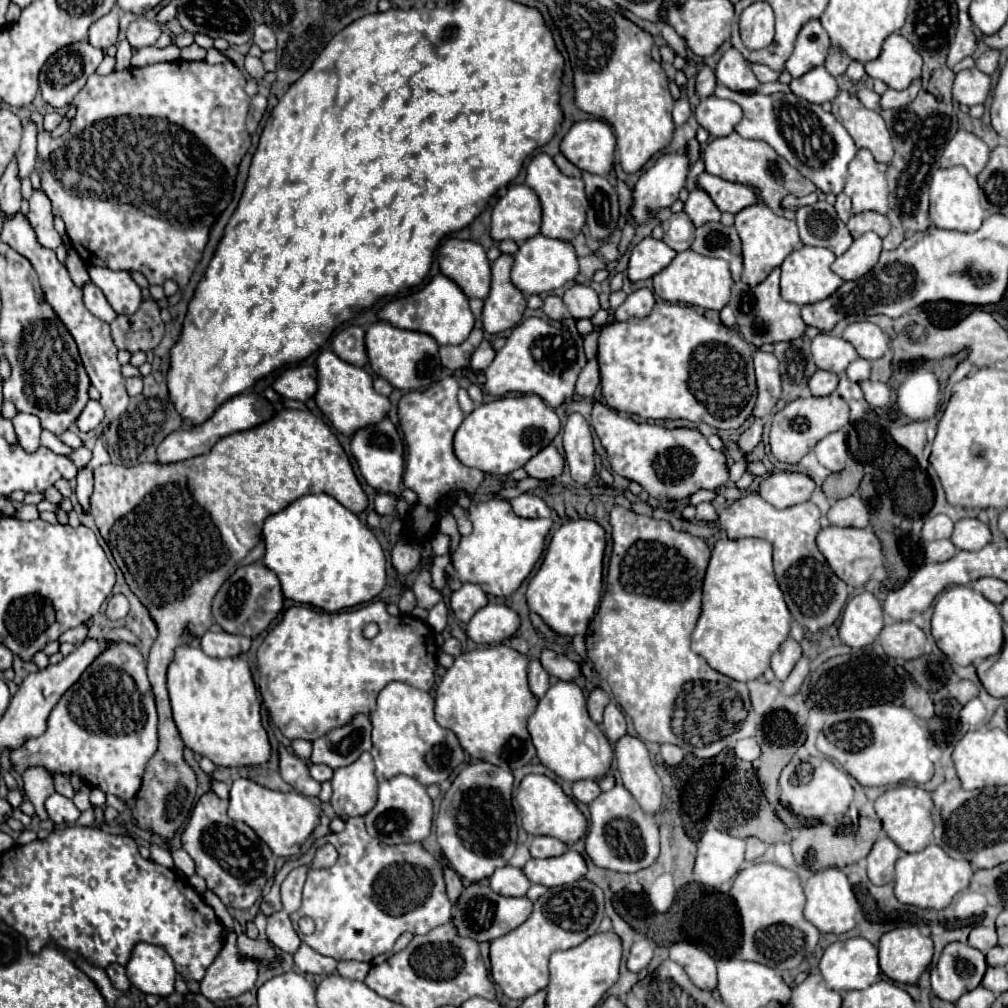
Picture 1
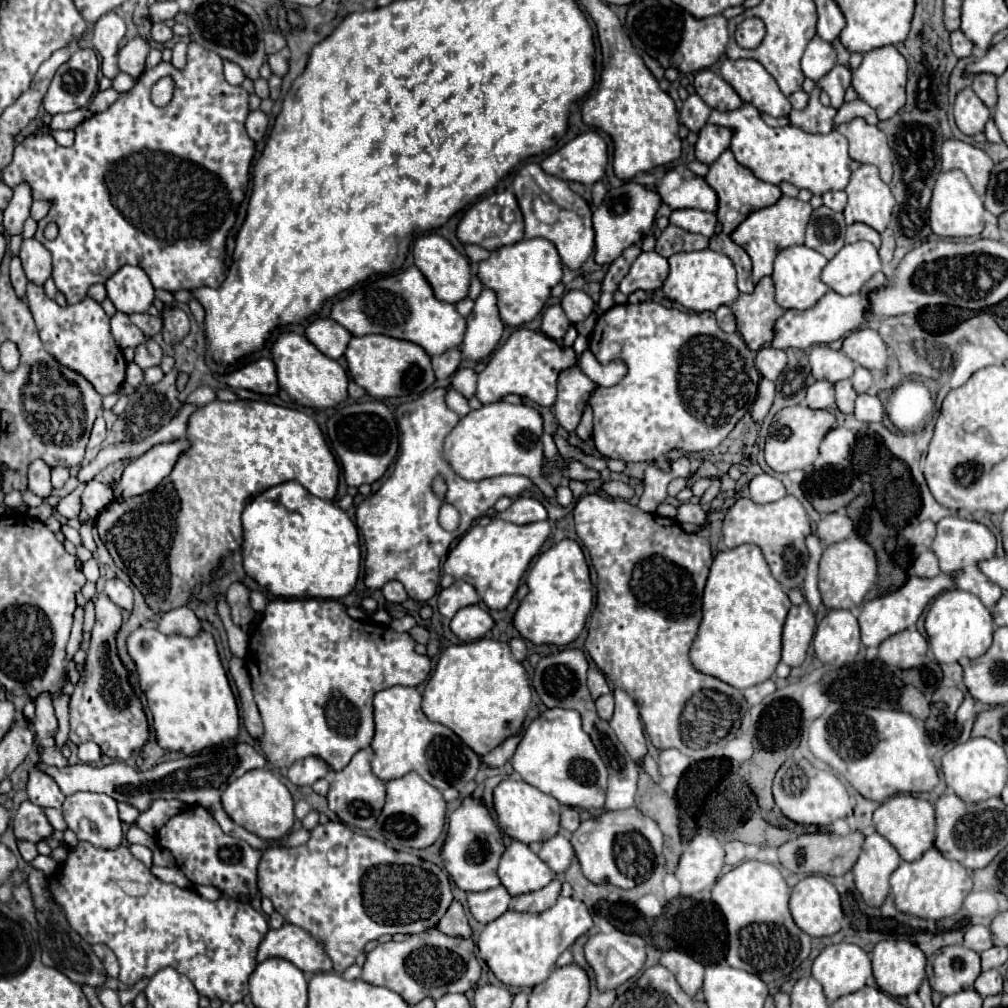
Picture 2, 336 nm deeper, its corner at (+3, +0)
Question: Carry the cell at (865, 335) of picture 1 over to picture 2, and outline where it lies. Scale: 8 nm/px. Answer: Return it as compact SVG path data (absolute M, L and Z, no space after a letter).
M860 327L856 331L852 331L842 345L842 351L858 365L870 369L870 371L880 371L886 367L886 359L888 359L888 351L884 341L880 339L878 331L868 329L868 327Z

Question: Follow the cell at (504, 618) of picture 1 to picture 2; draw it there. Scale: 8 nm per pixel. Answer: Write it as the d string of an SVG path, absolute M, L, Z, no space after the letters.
M478 605L460 609L450 621L450 629L460 641L476 641L484 633L488 633L492 629L492 625L494 625L494 621L488 615L488 611L484 611Z

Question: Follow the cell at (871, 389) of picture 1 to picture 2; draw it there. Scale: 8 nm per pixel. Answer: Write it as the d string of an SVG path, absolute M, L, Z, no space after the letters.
M862 393L856 399L854 417L858 421L864 421L864 423L878 423L884 417L884 407L882 407L882 403L880 403L878 397L872 397L872 395Z

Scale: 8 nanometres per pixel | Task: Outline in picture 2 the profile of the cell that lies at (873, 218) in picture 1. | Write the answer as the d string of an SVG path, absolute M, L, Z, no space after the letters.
M854 223L846 229L846 243L856 243L856 241L870 241L874 247L880 247L880 233L864 223Z

